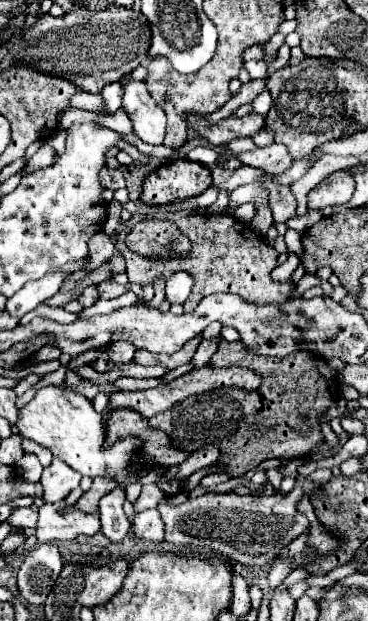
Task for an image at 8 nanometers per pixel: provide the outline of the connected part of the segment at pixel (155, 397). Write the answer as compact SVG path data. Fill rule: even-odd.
M202 366L202 368L196 368L184 376L178 376L174 378L172 382L168 384L162 384L158 388L152 388L152 390L142 390L142 392L118 392L118 394L112 394L110 396L110 402L108 402L108 408L114 410L114 408L132 408L136 412L140 412L142 416L156 416L158 412L164 412L168 410L170 406L174 406L176 402L182 402L184 398L192 396L192 394L202 394L202 392L210 392L210 390L216 390L216 388L228 388L228 386L236 386L236 388L244 388L244 390L256 390L262 382L262 376L256 374L254 370L250 368L240 368L240 366L228 366L228 368L216 368L216 366Z

